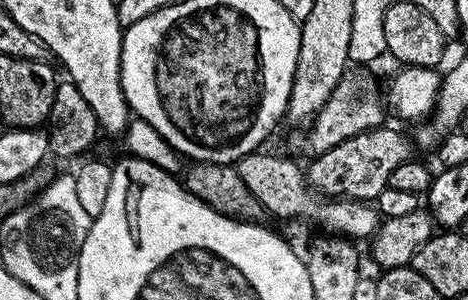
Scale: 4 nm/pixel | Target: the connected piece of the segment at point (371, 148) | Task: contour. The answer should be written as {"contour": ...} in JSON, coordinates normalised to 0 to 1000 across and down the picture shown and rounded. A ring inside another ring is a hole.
{"contour":[[[821,413],[799,433],[774,433],[729,467],[729,480],[671,517],[662,530],[667,540],[652,553],[654,603],[665,633],[697,663],[799,677],[827,623],[831,587],[840,587],[840,560],[882,527],[876,467],[857,437],[833,433],[831,420]]]}

